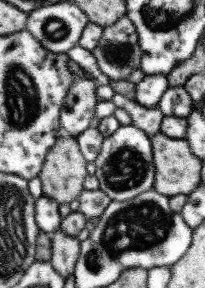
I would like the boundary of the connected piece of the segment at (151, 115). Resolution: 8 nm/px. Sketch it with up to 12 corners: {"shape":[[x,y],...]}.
{"shape":[[121,94],[110,99],[149,138],[159,132],[162,112]]}

